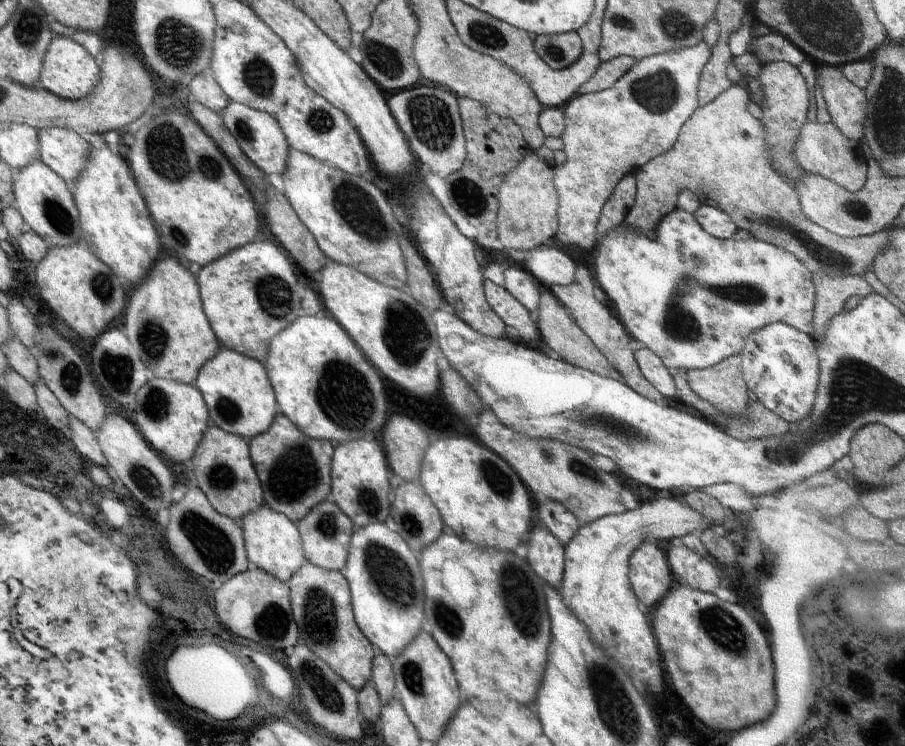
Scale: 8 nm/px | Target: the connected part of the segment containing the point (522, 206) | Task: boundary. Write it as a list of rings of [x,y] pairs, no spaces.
[[[530,150],[504,176],[499,188],[499,209],[496,216],[497,237],[504,249],[532,250],[540,248],[556,236],[558,232],[558,192],[554,188],[554,172],[546,162],[542,162],[536,152]]]

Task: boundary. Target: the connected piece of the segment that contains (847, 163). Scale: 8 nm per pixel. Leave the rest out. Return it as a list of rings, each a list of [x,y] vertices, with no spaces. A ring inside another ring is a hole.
[[[806,122],[800,128],[800,137],[794,144],[793,157],[798,166],[814,174],[820,174],[851,193],[860,192],[867,179],[867,160],[862,143],[848,140],[834,123]]]

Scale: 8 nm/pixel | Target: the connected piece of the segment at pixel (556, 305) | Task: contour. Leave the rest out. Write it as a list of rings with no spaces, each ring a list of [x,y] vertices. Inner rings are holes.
[[[539,285],[539,320],[537,326],[539,327],[539,332],[541,338],[544,342],[558,353],[559,356],[564,358],[565,362],[572,364],[572,366],[578,366],[584,370],[590,370],[600,376],[610,378],[615,381],[624,382],[622,375],[608,362],[608,359],[594,346],[594,343],[584,332],[582,328],[576,324],[576,321],[572,316],[566,315],[566,308],[560,300],[554,296],[554,294],[549,290],[548,287]]]

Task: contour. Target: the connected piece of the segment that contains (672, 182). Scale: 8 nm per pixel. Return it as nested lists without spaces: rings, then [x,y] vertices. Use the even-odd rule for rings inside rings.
[[[735,84],[710,104],[696,108],[680,128],[676,144],[636,170],[634,178],[637,178],[638,194],[624,224],[630,232],[654,237],[656,224],[674,212],[678,192],[688,190],[701,205],[728,214],[737,228],[750,232],[752,238],[792,253],[812,275],[863,276],[873,265],[876,254],[888,246],[888,229],[870,236],[850,238],[812,224],[803,215],[793,184],[776,170],[766,130],[748,110],[750,101],[746,90]]]

